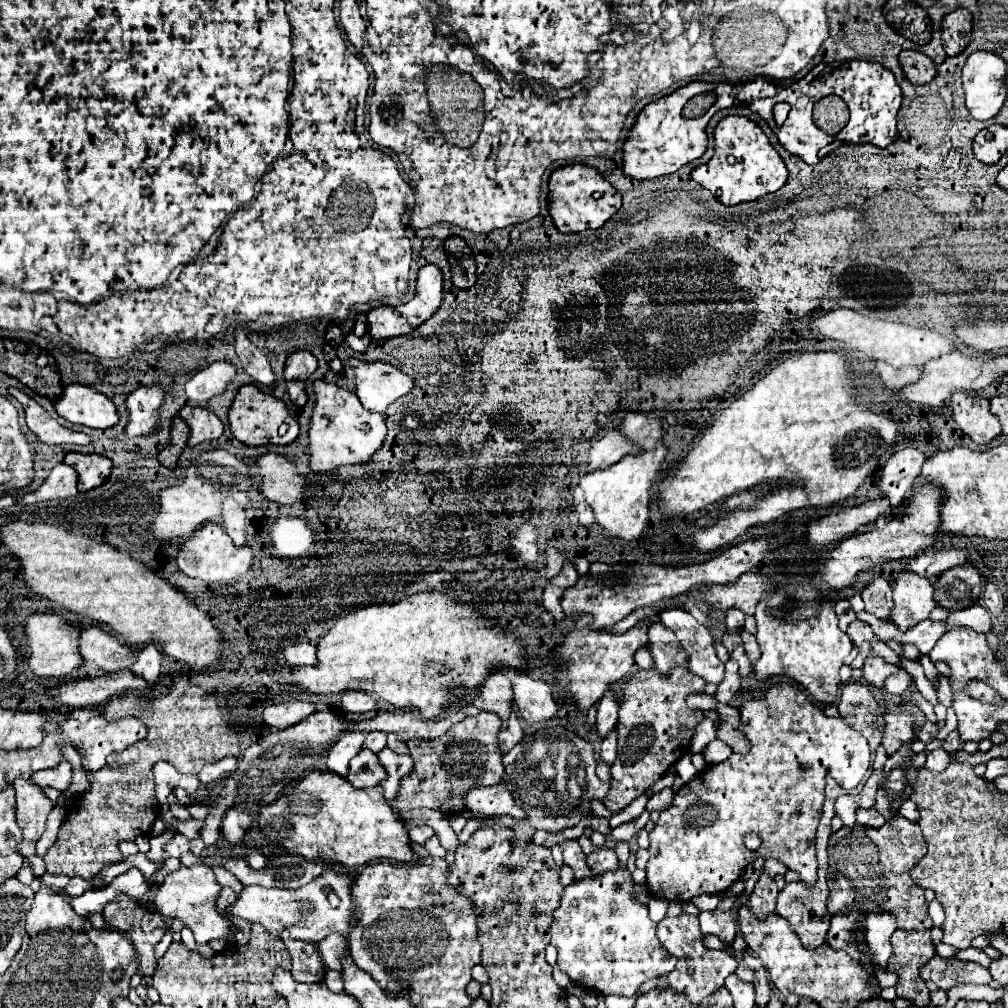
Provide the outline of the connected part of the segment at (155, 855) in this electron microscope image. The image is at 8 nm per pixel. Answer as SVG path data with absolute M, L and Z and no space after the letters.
M164 831L162 835L158 835L158 837L152 837L150 839L150 853L148 853L148 857L154 861L154 863L164 863L164 845L170 841L170 837L174 835L176 831Z

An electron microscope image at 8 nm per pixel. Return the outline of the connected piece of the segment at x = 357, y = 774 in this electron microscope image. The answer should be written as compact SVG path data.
M358 753L352 761L350 761L350 773L348 773L348 781L356 787L356 789L364 789L364 787L376 787L382 779L386 777L384 767L380 767L378 757L374 753Z

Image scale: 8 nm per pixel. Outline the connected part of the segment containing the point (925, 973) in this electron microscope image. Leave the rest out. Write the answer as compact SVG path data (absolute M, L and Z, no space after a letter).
M934 955L926 965L922 965L920 977L924 981L936 983L940 989L946 989L946 991L958 983L990 983L992 981L990 971L978 963L942 959L938 955Z

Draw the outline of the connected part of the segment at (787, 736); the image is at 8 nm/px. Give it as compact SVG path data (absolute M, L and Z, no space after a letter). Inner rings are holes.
M776 685L776 687L772 687L772 689L768 689L768 691L762 691L762 697L754 697L754 699L746 701L744 707L742 707L740 731L748 737L748 741L750 741L750 751L744 753L744 755L742 755L742 753L732 753L732 757L730 757L728 761L718 763L718 765L712 765L708 771L700 773L696 779L692 779L692 781L686 783L682 789L678 789L676 795L674 795L674 801L672 801L670 809L666 809L666 811L660 813L660 819L656 821L656 827L650 831L650 847L648 847L650 859L648 859L648 865L646 865L646 885L648 885L648 889L650 889L650 893L652 893L654 897L660 897L660 899L666 899L666 901L682 901L682 903L686 903L686 901L690 901L692 897L702 895L702 893L720 895L720 893L728 891L728 889L732 887L732 883L736 883L736 881L742 877L744 867L746 867L748 863L752 863L752 861L756 861L756 859L760 859L760 857L762 857L762 859L770 859L770 857L772 857L772 859L778 859L778 861L786 863L788 869L796 871L796 873L802 877L802 881L808 883L808 885L812 885L812 883L816 881L816 869L818 869L818 867L816 867L816 849L814 849L814 843L816 843L816 827L818 827L818 821L820 821L820 817L822 817L826 775L830 773L844 789L854 789L854 787L862 781L864 773L866 773L868 767L870 767L870 747L868 747L866 739L864 739L860 733L856 733L856 731L854 731L846 721L842 721L840 717L838 717L838 719L826 717L824 711L822 711L822 707L820 707L806 691L802 691L802 689L794 687L794 685ZM746 833L758 833L758 835L764 839L764 843L762 843L762 847L760 847L758 851L748 851L748 849L744 847L744 835L746 835Z

